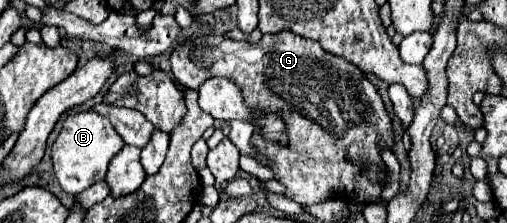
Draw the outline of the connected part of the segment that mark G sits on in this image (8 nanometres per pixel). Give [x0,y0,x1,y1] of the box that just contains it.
[171,30,395,206]

